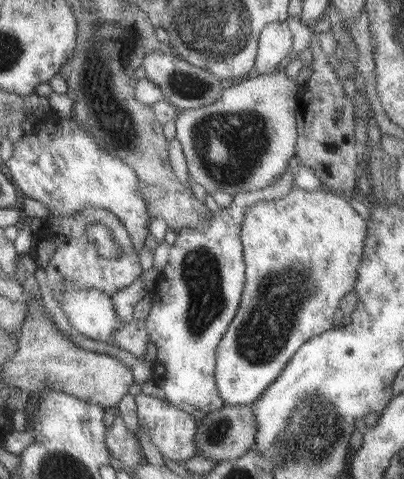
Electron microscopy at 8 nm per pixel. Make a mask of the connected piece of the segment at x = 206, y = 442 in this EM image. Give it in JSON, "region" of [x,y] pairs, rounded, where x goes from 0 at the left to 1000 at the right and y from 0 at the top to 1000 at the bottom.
{"region":[[[626,843],[554,848],[547,856],[517,862],[507,877],[488,879],[483,883],[483,927],[490,935],[490,948],[527,956],[542,967],[582,960],[624,939],[634,916],[634,898],[639,896],[636,883],[631,883],[629,850]]]}

